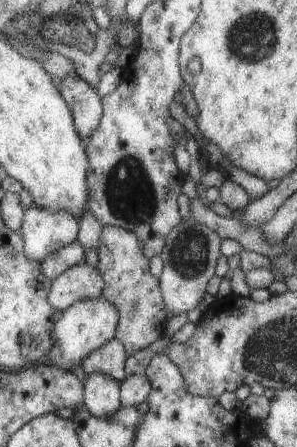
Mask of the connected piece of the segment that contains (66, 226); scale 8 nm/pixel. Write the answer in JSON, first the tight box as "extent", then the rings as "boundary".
{"extent":[20,205,78,261],"boundary":[[[32,205],[23,215],[20,235],[24,251],[31,259],[44,261],[52,253],[75,242],[78,235],[78,217],[68,211],[48,211],[46,207]]]}

